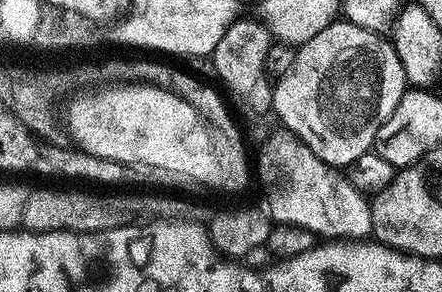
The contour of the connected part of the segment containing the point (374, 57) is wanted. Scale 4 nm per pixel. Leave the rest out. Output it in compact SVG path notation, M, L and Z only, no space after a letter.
M336 21L321 29L317 37L305 41L296 50L289 73L282 75L274 84L271 101L274 114L279 114L283 122L280 124L286 130L305 141L309 149L326 164L343 169L345 165L352 166L367 151L372 150L381 125L385 125L389 113L397 109L397 101L401 101L408 87L407 74L390 38L361 25Z

